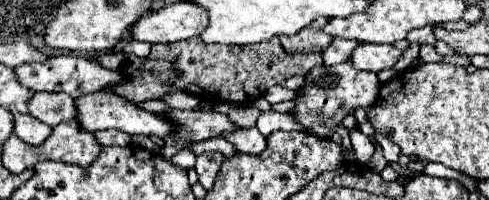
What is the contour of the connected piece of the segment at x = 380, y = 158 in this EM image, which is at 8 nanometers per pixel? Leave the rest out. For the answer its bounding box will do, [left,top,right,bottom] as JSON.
[369,140,387,172]

